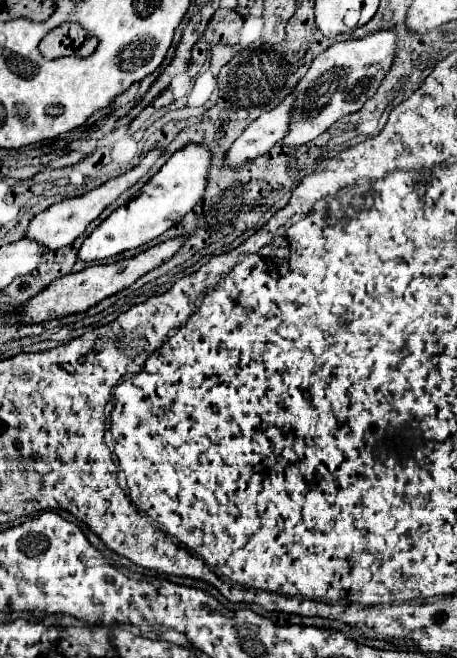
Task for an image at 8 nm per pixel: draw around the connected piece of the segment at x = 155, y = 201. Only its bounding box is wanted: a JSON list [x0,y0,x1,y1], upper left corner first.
[78,144,212,262]

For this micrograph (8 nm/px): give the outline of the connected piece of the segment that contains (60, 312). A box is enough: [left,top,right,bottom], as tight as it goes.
[20,238,184,322]

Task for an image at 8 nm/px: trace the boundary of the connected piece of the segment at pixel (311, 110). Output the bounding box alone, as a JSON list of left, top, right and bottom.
[282,30,398,148]

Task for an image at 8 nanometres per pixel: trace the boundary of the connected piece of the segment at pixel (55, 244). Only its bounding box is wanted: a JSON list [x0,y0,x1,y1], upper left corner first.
[26,146,164,250]

